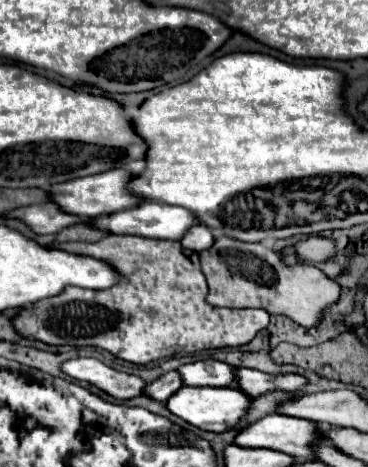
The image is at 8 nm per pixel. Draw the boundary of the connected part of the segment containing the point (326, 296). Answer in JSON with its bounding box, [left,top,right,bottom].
[200,237,342,327]

